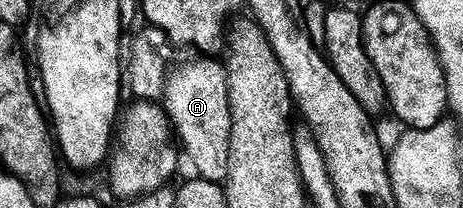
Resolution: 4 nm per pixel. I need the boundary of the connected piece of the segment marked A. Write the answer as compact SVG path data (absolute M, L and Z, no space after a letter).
M197 57L182 67L174 66L165 80L163 106L175 128L180 146L193 158L193 167L202 179L221 183L227 173L231 113L229 86L224 66L213 57Z

